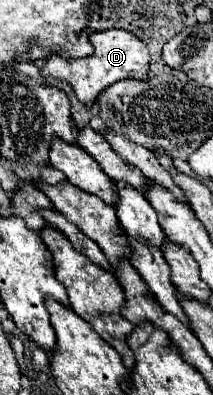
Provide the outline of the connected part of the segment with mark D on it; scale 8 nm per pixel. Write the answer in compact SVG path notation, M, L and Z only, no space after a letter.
M124 29L98 31L98 33L90 33L90 43L94 47L94 53L82 59L62 59L58 55L50 55L46 59L46 65L40 71L42 77L54 77L54 79L66 81L84 105L92 105L96 97L100 95L100 91L104 91L104 87L110 87L112 83L120 79L136 79L136 81L148 79L150 53L146 45L132 33Z

